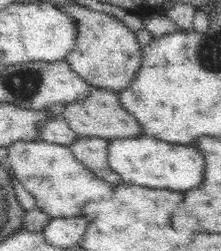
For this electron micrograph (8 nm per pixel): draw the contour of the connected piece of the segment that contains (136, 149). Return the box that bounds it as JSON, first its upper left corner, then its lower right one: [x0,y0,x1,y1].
[107,135,205,193]

